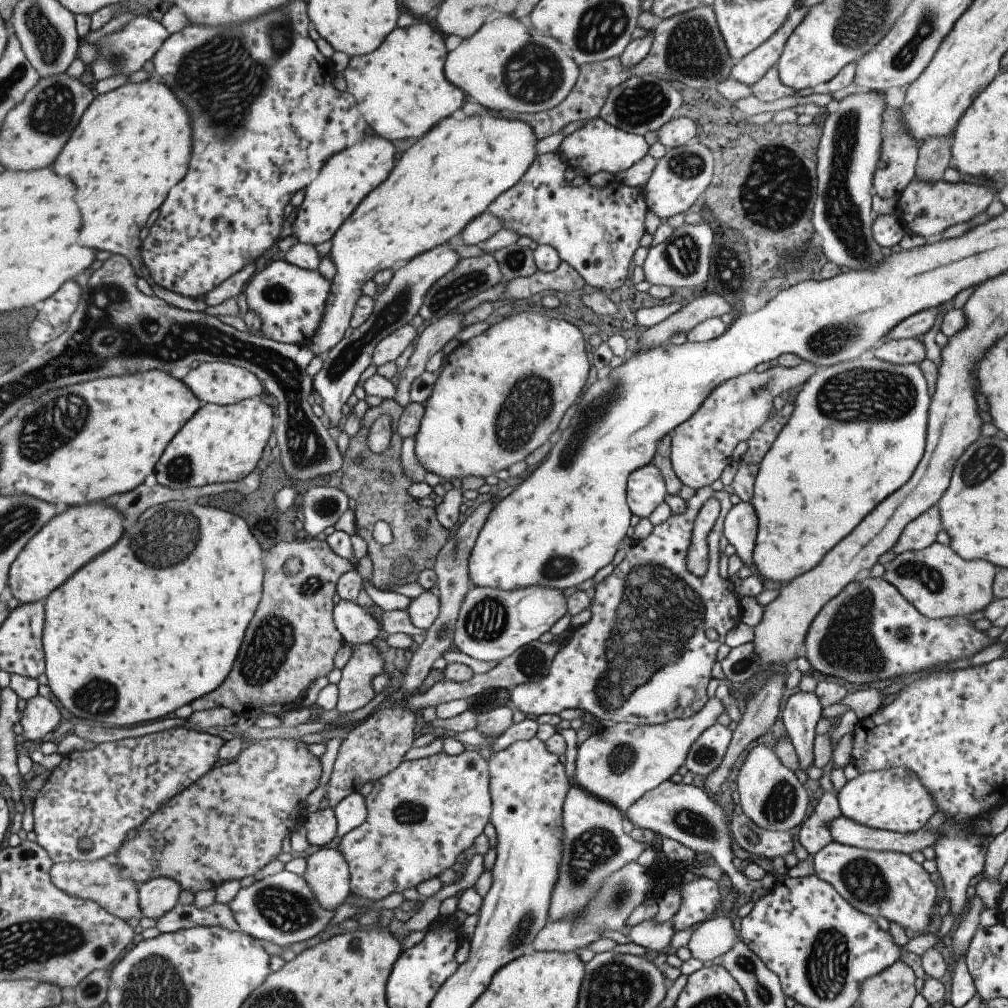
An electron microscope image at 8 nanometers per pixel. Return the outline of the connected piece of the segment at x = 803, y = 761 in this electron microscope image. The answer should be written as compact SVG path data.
M795 692L790 695L781 710L781 722L786 737L793 745L799 770L814 765L812 756L812 742L814 728L821 718L821 705L814 692Z

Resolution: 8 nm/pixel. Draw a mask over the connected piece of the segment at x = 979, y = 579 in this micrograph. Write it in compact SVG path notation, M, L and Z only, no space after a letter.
M935 542L918 551L905 551L895 555L895 558L884 565L881 577L892 584L917 612L930 619L941 619L967 616L967 614L984 609L994 599L992 580L995 573L996 568L990 562L983 559L963 560L951 550L950 545Z

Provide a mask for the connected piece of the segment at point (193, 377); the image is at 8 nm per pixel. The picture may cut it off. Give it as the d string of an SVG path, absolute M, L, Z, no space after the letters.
M222 362L200 363L180 380L201 404L231 405L258 397L264 391L249 370Z

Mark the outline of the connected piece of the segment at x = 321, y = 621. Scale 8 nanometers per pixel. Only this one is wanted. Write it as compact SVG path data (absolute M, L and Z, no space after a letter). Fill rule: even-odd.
M315 539L277 542L265 552L262 565L263 594L231 670L217 688L189 703L193 711L223 707L238 718L266 713L280 716L299 708L303 690L334 668L333 656L343 640L333 624L333 594L338 578L355 566L331 552L327 542ZM289 558L299 558L301 562L295 576L283 574L283 564Z

